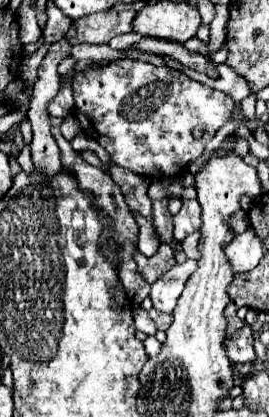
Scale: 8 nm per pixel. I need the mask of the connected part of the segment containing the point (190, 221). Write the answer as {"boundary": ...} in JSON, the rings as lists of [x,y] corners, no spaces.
{"boundary":[[[186,199],[182,209],[174,215],[174,237],[182,241],[184,237],[200,229],[200,205],[196,199]]]}

